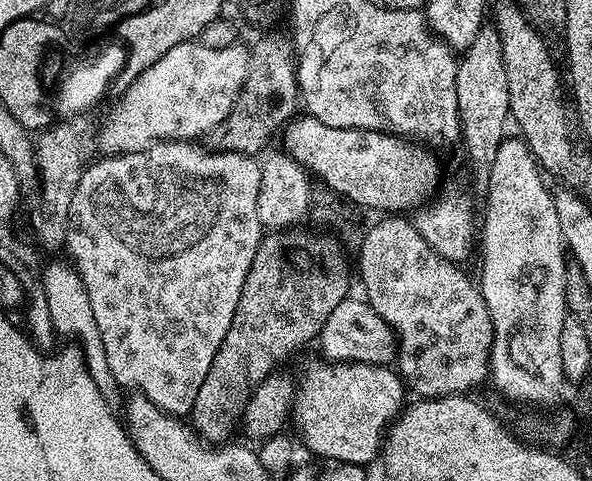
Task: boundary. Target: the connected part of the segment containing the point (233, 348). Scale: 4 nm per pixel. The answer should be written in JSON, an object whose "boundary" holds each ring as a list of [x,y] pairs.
{"boundary":[[[271,231],[264,236],[257,247],[257,255],[253,255],[253,263],[249,267],[249,275],[245,275],[245,287],[241,287],[241,299],[237,303],[237,311],[233,315],[233,323],[229,327],[229,331],[225,335],[225,339],[221,343],[221,347],[217,351],[217,355],[213,359],[213,367],[209,367],[209,375],[205,375],[205,383],[201,383],[200,389],[197,391],[197,399],[193,399],[193,407],[189,414],[190,424],[196,433],[208,443],[227,443],[232,440],[231,437],[236,432],[240,432],[243,423],[243,412],[249,403],[249,399],[253,395],[255,388],[267,378],[270,373],[276,372],[278,361],[283,361],[290,355],[294,349],[299,349],[302,345],[307,345],[310,341],[314,342],[319,337],[322,329],[325,327],[326,320],[332,314],[333,309],[337,307],[342,300],[349,297],[351,289],[351,273],[353,277],[353,265],[347,262],[348,254],[341,248],[338,240],[332,239],[327,235],[315,233],[295,233],[299,231]]]}

